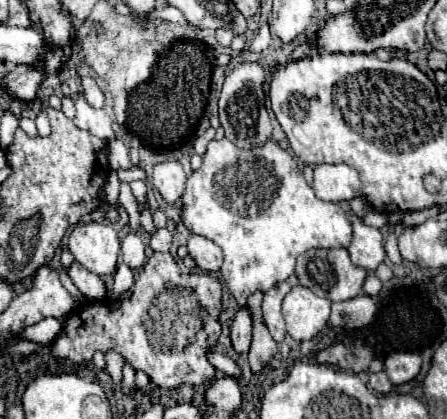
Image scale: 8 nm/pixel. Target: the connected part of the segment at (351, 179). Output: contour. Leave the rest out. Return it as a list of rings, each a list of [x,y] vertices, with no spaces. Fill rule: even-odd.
[[[318,164],[314,166],[316,196],[326,202],[342,202],[362,198],[362,180],[358,172],[346,164]]]

